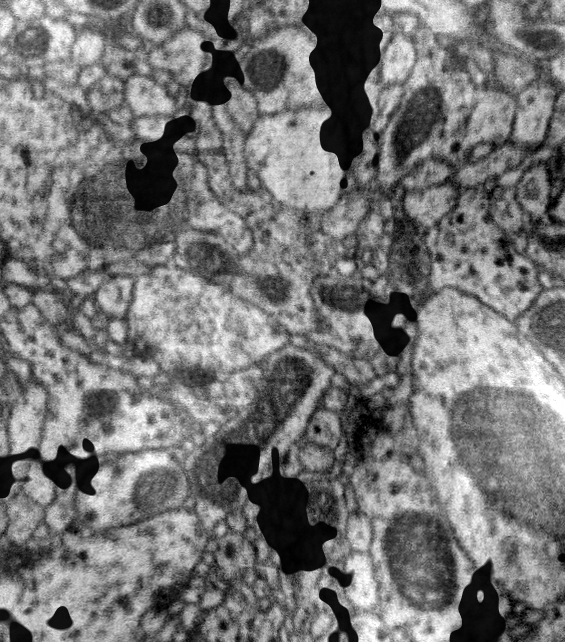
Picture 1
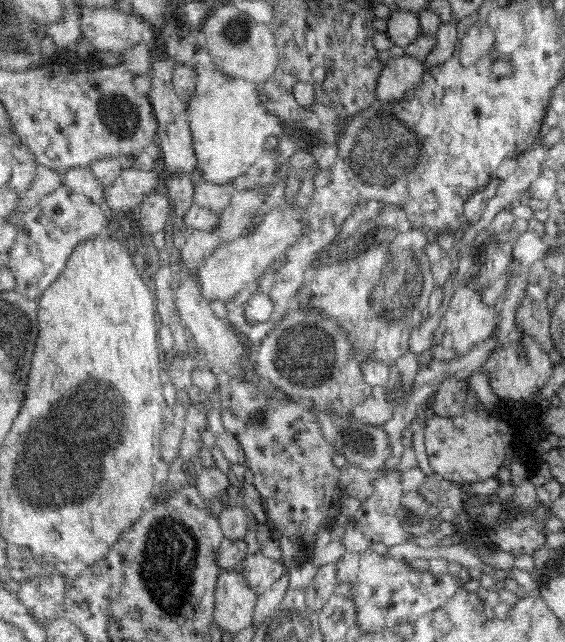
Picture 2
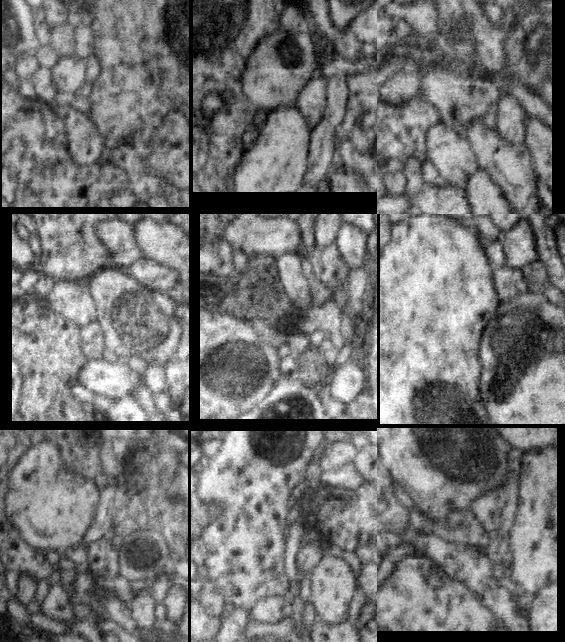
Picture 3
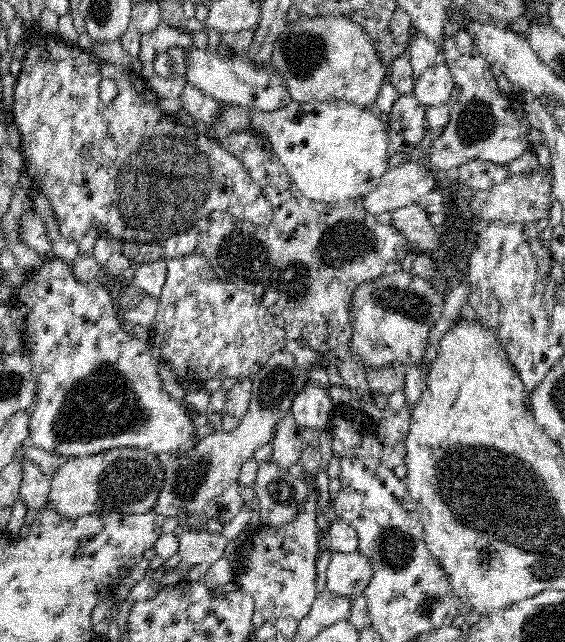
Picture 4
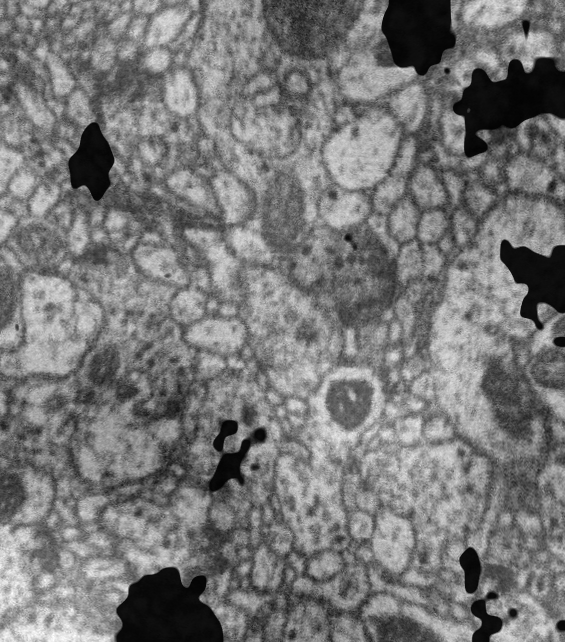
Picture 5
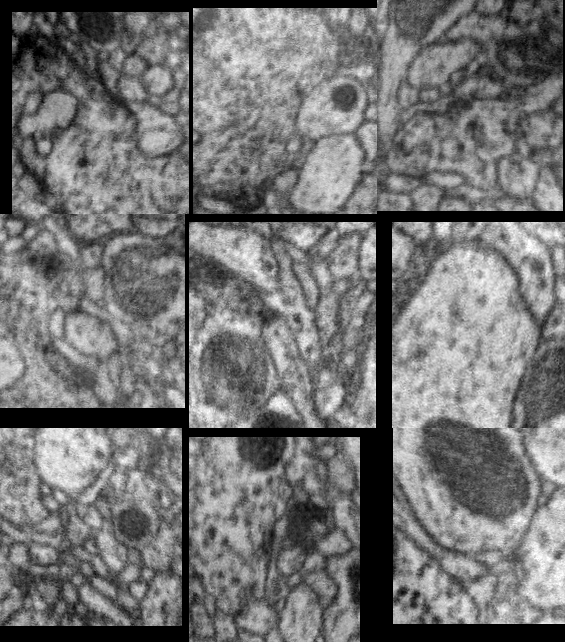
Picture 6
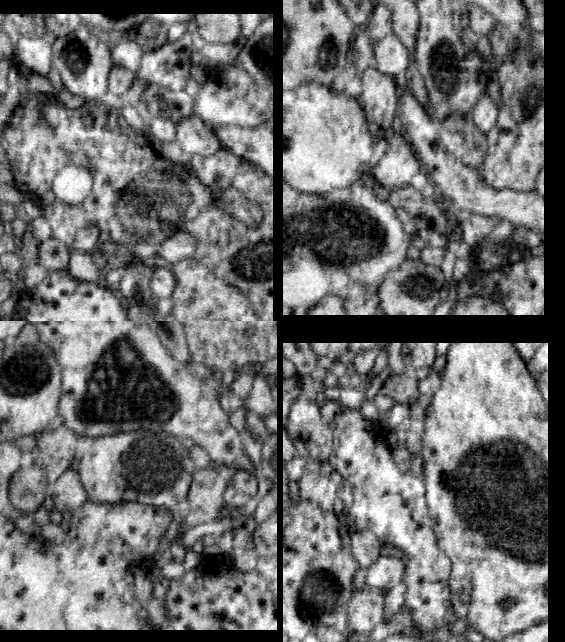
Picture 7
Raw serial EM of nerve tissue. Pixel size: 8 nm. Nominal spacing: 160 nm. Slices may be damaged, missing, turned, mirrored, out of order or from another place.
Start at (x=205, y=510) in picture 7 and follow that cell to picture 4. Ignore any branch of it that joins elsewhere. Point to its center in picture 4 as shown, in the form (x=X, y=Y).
(x=197, y=477)

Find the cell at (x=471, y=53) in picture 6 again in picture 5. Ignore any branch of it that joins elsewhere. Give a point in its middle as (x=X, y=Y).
(x=497, y=5)

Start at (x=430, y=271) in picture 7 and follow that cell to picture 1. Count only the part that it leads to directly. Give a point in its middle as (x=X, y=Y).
(x=355, y=314)

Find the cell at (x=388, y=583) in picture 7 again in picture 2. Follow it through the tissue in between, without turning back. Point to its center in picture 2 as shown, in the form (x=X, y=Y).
(x=260, y=574)

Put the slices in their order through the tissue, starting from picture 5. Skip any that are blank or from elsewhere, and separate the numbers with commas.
5, 3, 6, 2, 1, 4, 7

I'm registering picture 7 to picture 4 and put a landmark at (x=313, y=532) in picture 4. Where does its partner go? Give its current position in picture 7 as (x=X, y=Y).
(x=327, y=544)

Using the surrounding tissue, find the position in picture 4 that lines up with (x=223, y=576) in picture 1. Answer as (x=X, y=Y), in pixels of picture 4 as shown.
(x=171, y=573)

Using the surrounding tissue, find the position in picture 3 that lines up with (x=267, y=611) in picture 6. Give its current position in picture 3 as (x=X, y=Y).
(x=295, y=594)

